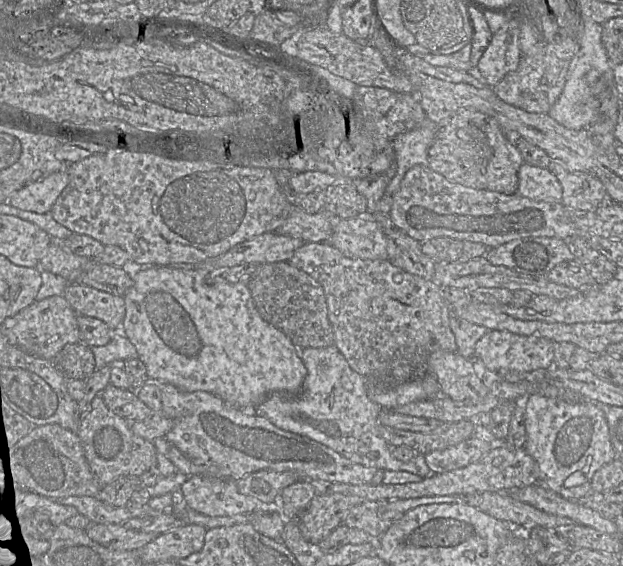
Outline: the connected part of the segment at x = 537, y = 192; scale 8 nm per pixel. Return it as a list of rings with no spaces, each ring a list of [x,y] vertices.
[[[523,162],[517,176],[519,195],[536,201],[561,202],[562,186],[547,168]]]

